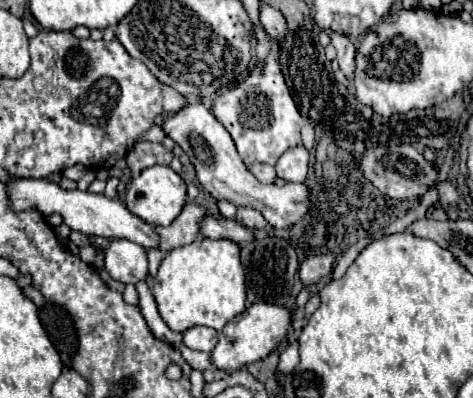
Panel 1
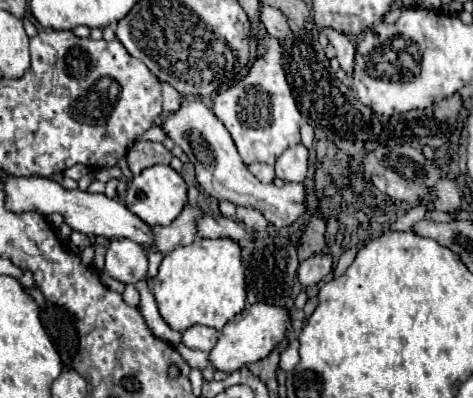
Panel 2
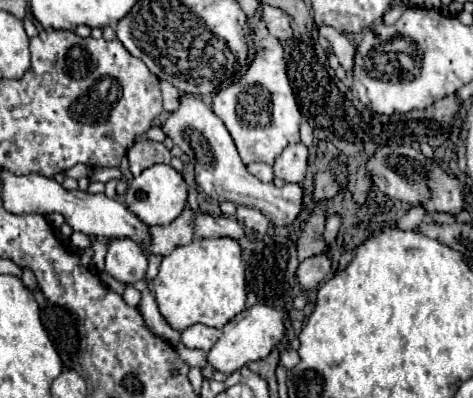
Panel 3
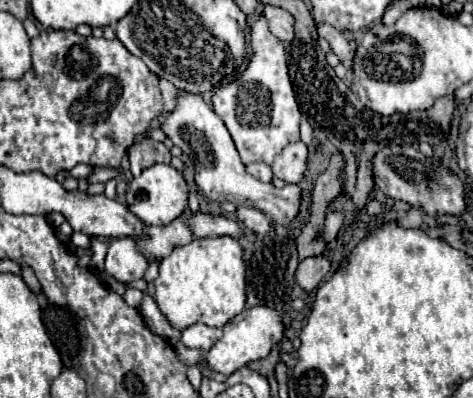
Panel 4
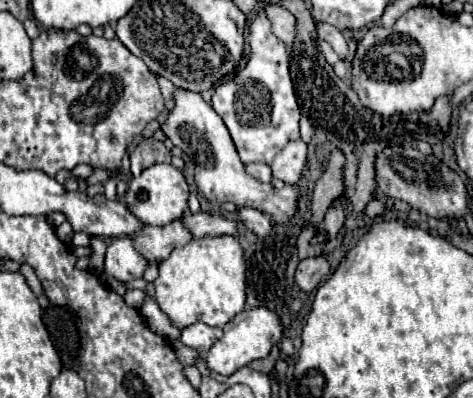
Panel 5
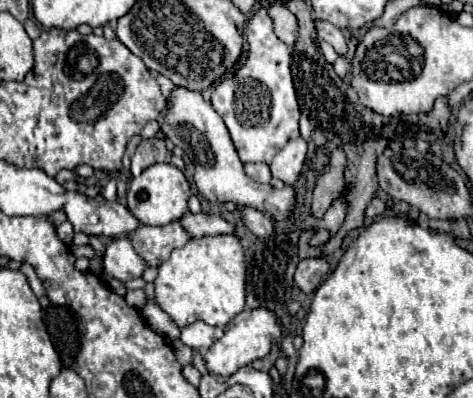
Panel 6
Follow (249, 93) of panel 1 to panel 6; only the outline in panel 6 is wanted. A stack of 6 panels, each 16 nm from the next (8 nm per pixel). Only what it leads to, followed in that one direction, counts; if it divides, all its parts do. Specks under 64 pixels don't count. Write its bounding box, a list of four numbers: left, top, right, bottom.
[210,4,300,164]

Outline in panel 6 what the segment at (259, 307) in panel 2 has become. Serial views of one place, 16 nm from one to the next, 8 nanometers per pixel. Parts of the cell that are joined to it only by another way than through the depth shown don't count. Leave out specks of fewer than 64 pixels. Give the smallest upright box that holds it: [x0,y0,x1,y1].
[204,308,282,376]

